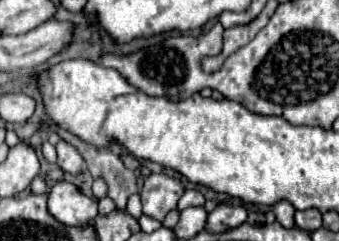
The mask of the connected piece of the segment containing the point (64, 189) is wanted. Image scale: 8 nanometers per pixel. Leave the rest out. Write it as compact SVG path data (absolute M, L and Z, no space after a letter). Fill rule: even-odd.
M58 181L48 195L48 211L64 225L86 225L96 219L96 201L84 195L74 183Z

